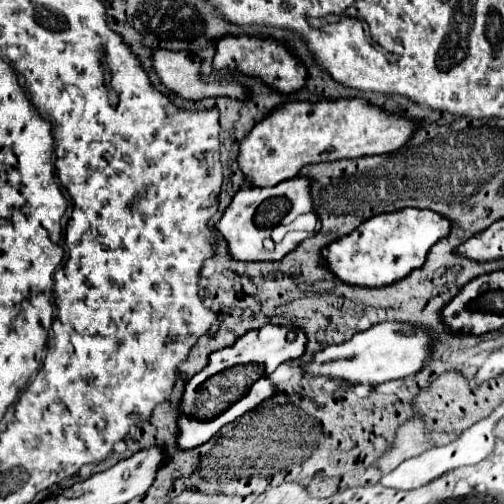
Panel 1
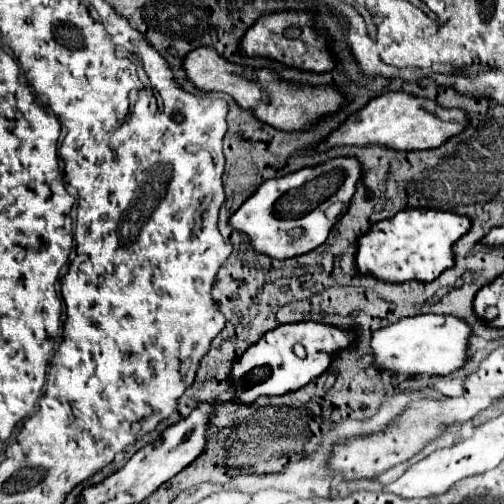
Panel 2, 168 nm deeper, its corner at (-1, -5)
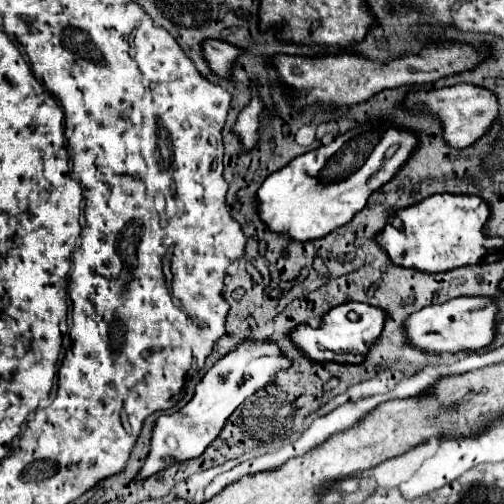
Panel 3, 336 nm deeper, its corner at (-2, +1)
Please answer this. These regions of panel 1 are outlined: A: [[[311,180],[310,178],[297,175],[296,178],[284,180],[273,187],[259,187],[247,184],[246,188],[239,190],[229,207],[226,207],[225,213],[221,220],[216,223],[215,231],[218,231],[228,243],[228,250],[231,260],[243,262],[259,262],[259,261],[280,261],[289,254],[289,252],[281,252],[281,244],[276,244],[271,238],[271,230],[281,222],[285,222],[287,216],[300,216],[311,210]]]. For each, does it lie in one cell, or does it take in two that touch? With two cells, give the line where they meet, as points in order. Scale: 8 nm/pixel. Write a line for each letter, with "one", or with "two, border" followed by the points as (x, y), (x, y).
A: one

